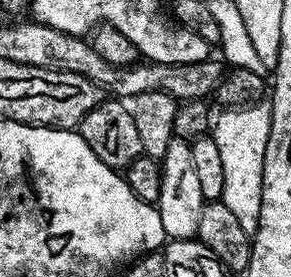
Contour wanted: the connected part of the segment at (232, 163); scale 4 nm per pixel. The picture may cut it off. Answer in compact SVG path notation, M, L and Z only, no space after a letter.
M263 100L254 106L226 108L212 122L212 137L220 148L220 160L224 163L224 192L221 201L236 215L240 228L253 235L260 220L260 200L264 180L264 152L270 135L270 103Z

